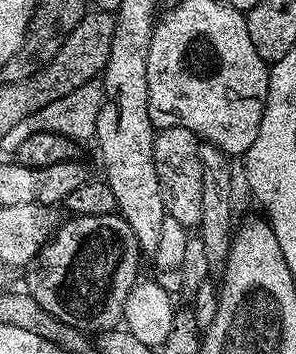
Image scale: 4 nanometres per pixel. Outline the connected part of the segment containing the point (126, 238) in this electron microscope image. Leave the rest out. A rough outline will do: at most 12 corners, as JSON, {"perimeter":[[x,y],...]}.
{"perimeter":[[124,217],[59,223],[30,296],[87,334],[119,327],[140,276]]}

